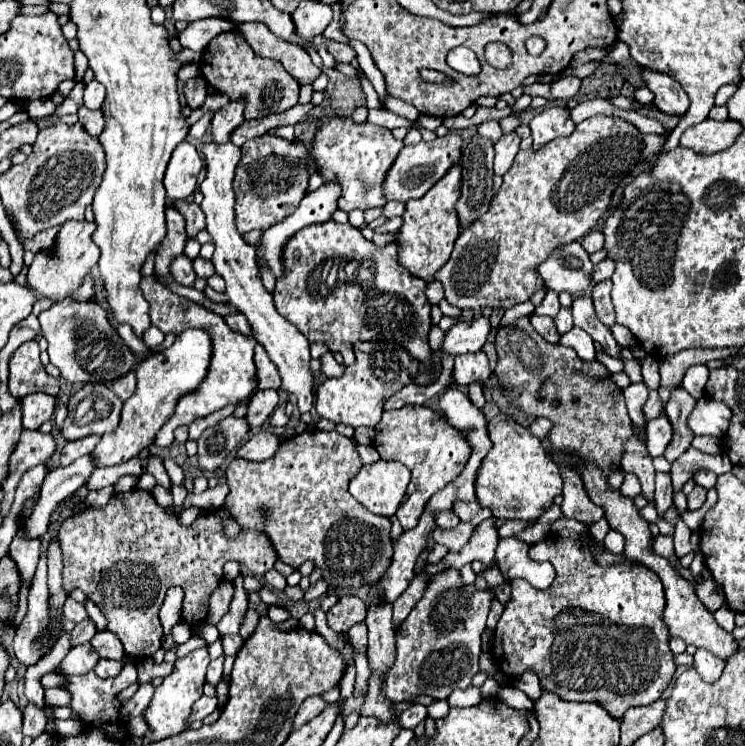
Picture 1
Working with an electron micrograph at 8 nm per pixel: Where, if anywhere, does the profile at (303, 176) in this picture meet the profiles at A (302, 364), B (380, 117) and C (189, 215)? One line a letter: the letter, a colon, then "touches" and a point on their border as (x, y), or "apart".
A: touches (234, 193)
B: apart
C: apart

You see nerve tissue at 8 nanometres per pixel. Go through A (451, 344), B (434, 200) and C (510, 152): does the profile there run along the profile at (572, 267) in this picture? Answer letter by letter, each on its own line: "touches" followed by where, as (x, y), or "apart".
A: apart
B: apart
C: apart

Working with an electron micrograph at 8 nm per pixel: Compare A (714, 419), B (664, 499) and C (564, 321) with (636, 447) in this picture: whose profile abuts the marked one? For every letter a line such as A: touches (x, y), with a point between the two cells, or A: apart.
A: apart
B: touches (654, 488)
C: apart

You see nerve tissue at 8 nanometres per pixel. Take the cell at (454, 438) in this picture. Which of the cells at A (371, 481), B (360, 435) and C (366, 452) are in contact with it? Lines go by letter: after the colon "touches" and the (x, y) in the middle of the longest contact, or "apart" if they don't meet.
A: touches (409, 480)
B: touches (374, 435)
C: touches (377, 451)

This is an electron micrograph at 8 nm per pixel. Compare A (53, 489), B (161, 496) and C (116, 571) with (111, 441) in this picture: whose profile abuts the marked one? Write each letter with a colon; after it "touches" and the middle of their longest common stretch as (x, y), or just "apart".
A: touches (94, 458)
B: apart
C: apart

